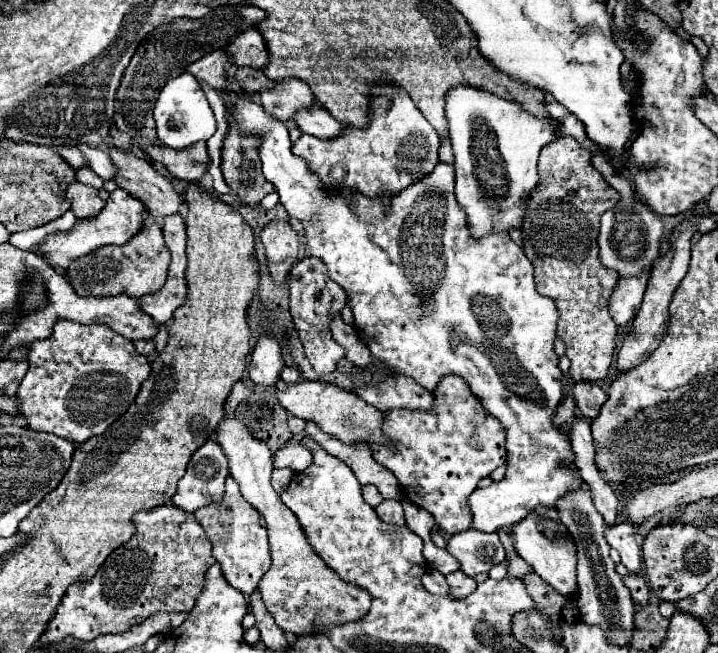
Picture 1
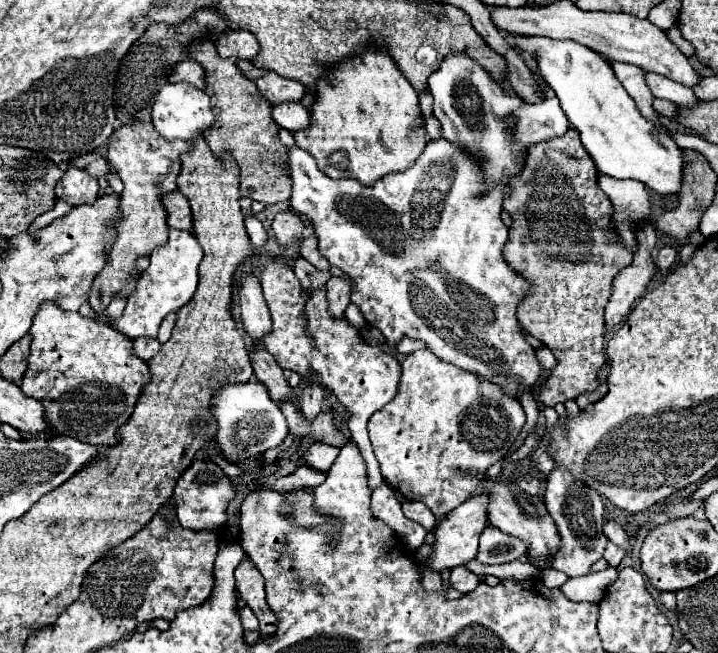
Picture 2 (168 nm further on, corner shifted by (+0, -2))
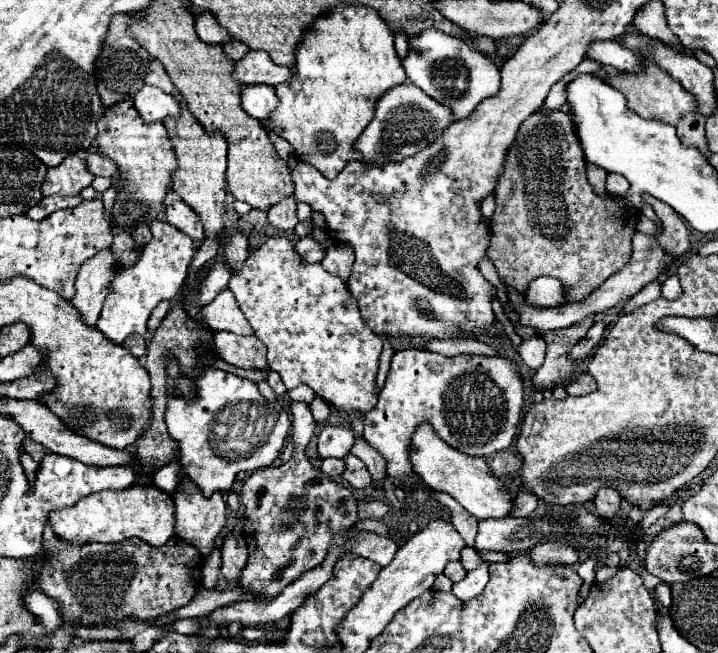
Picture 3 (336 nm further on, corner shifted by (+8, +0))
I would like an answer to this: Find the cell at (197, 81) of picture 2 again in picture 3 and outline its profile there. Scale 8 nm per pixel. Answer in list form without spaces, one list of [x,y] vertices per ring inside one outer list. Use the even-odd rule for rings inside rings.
[[[151,61],[149,69],[147,69],[147,77],[145,77],[147,85],[155,85],[165,93],[175,93],[175,87],[169,79],[169,75],[165,73],[165,67],[161,65],[161,61]]]

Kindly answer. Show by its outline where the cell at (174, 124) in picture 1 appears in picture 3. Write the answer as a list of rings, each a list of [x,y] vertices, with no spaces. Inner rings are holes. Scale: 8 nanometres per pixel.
[[[145,85],[135,95],[135,109],[141,113],[145,123],[165,121],[167,117],[179,117],[181,107],[173,95],[161,93],[157,87]]]

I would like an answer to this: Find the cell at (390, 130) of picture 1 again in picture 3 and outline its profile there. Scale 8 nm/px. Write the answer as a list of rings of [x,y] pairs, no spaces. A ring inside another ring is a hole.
[[[339,5],[303,37],[295,59],[295,77],[277,87],[281,103],[267,127],[287,139],[301,161],[317,167],[327,179],[335,179],[349,161],[361,159],[355,141],[373,119],[381,95],[407,79],[393,47],[393,33],[377,11]]]

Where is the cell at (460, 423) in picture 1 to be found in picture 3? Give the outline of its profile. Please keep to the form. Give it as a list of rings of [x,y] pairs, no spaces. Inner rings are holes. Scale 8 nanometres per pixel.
[[[405,349],[391,361],[377,407],[363,417],[363,437],[387,461],[387,475],[403,485],[409,479],[411,483],[405,485],[405,489],[411,493],[413,501],[423,503],[429,501],[435,491],[421,481],[409,459],[411,439],[421,423],[429,423],[437,437],[461,453],[485,457],[511,445],[521,421],[521,407],[523,383],[515,363],[503,357],[443,357],[421,349]]]

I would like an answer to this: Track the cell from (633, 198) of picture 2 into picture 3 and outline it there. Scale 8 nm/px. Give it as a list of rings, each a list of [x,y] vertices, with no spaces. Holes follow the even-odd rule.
[[[607,175],[607,191],[615,197],[621,197],[629,191],[629,181],[621,175]]]

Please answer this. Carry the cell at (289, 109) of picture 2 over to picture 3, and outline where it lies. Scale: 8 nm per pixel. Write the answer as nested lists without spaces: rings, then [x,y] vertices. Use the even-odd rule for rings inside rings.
[[[253,85],[253,87],[243,87],[241,103],[243,103],[243,109],[245,109],[251,117],[255,117],[255,119],[259,119],[259,121],[265,121],[265,119],[269,119],[269,115],[277,109],[279,99],[277,99],[275,87]]]

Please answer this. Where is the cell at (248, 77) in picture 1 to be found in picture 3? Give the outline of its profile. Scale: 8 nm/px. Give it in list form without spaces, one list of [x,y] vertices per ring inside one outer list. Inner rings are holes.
[[[231,39],[231,41],[223,47],[223,53],[225,53],[229,59],[239,61],[239,59],[243,59],[243,57],[249,53],[249,47],[245,47],[245,43],[241,43],[241,41],[237,41],[237,39]]]

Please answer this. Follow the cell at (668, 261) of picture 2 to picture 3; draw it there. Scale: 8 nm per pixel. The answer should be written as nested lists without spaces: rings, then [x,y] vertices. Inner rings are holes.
[[[655,279],[655,281],[651,281],[651,283],[647,283],[635,297],[629,299],[629,303],[625,305],[623,313],[625,313],[625,311],[631,311],[633,307],[641,307],[641,305],[645,305],[645,303],[657,299],[659,295],[661,295],[661,283]]]

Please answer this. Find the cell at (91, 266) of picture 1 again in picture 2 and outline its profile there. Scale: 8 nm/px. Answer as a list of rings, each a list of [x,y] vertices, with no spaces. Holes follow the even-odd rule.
[[[127,123],[121,125],[113,137],[109,137],[107,161],[121,177],[125,189],[119,197],[121,221],[115,223],[117,238],[107,253],[103,271],[95,277],[89,293],[89,305],[95,313],[103,313],[115,295],[129,297],[137,285],[135,259],[149,255],[157,245],[163,245],[169,233],[167,211],[163,199],[177,189],[177,175],[181,171],[181,153],[187,153],[191,145],[187,141],[165,141],[153,127],[153,123]]]

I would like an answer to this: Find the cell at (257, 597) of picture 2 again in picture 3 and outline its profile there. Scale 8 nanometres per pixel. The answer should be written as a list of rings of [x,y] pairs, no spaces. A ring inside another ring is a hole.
[[[227,535],[223,545],[221,545],[221,553],[223,553],[223,565],[221,565],[221,573],[225,575],[227,581],[231,583],[239,583],[243,567],[247,563],[247,543],[243,537],[235,537],[235,535]]]

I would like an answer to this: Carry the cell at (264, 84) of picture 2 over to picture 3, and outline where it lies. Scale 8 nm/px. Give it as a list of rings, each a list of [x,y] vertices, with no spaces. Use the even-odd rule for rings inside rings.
[[[249,51],[241,63],[235,63],[233,79],[241,85],[283,85],[293,77],[289,67],[281,67],[273,63],[273,59],[263,51]]]

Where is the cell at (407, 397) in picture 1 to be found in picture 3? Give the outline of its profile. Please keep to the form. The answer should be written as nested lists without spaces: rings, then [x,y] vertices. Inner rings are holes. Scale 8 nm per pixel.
[[[271,237],[259,249],[251,251],[245,267],[239,275],[229,279],[239,309],[245,313],[255,335],[267,345],[267,361],[271,371],[277,371],[287,391],[309,385],[321,399],[335,405],[345,421],[353,421],[355,415],[365,415],[377,405],[377,367],[381,355],[381,337],[369,331],[361,323],[357,303],[349,299],[347,285],[341,279],[323,271],[321,265],[301,265],[299,255],[293,251],[293,243],[285,237]]]

